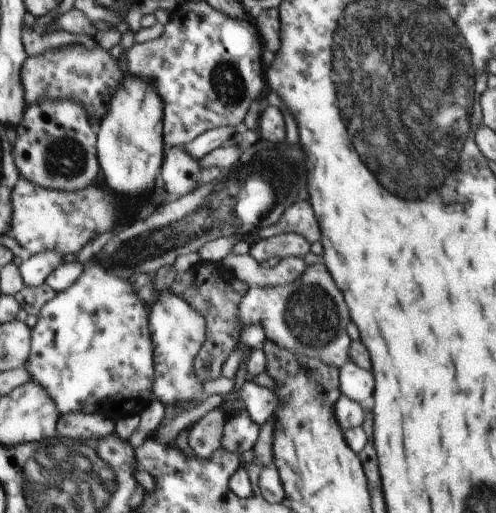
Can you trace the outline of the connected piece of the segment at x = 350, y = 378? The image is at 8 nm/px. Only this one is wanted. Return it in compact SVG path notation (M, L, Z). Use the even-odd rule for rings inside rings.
M350 361L340 369L339 381L341 395L354 399L358 403L368 401L372 397L372 391L374 391L372 373L366 369L360 369Z

